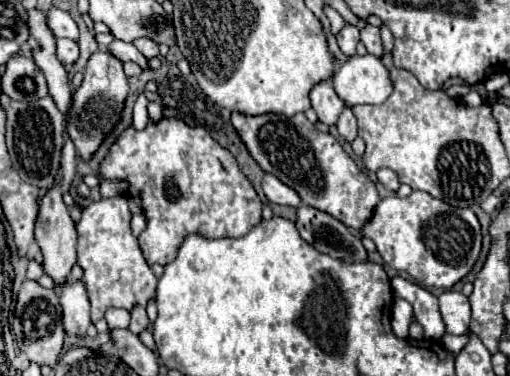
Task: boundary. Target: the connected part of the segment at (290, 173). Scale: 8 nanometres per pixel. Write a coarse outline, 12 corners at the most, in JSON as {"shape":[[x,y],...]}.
{"shape":[[303,112],[231,122],[303,204],[363,228],[375,184]]}

